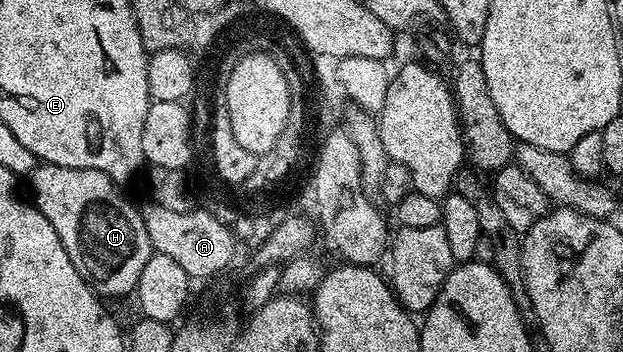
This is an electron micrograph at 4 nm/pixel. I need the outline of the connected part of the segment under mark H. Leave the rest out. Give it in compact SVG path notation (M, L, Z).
M38 164L30 175L31 201L50 220L66 256L97 295L135 291L146 260L154 253L140 210L120 195L121 187L97 170Z

